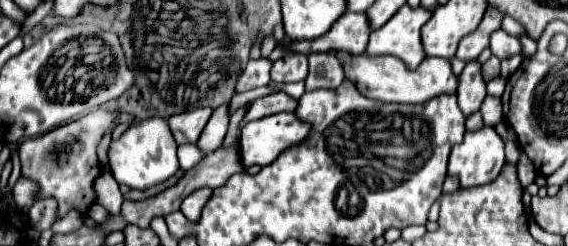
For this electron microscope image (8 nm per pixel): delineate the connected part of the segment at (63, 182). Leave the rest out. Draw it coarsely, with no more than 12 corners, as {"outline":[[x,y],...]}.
{"outline":[[94,110],[20,144],[22,176],[88,212],[96,146],[116,112]]}

